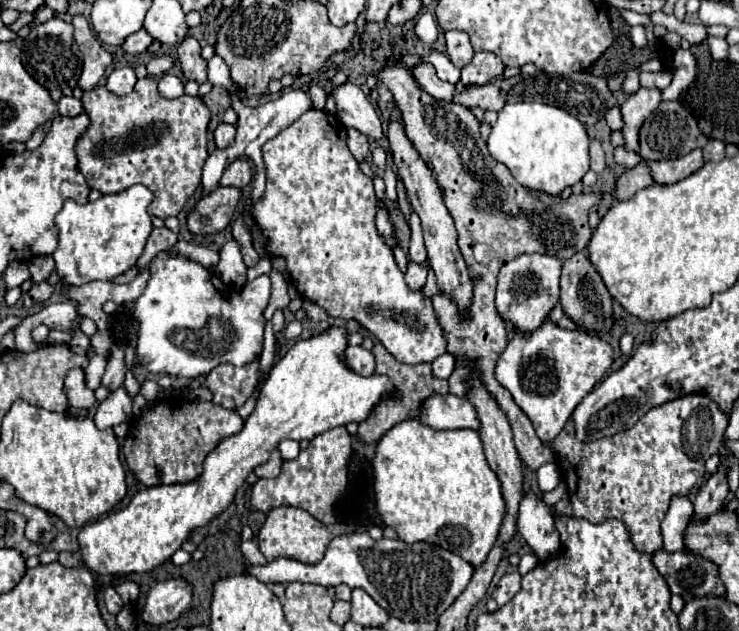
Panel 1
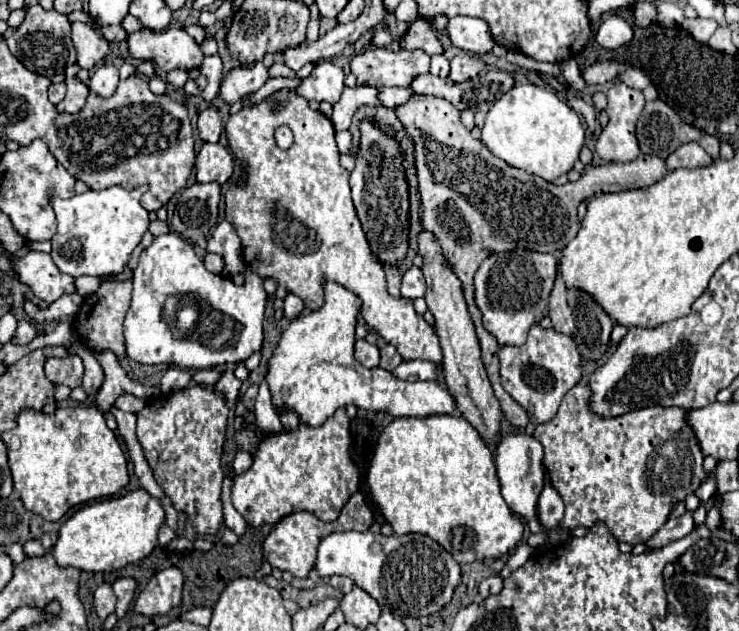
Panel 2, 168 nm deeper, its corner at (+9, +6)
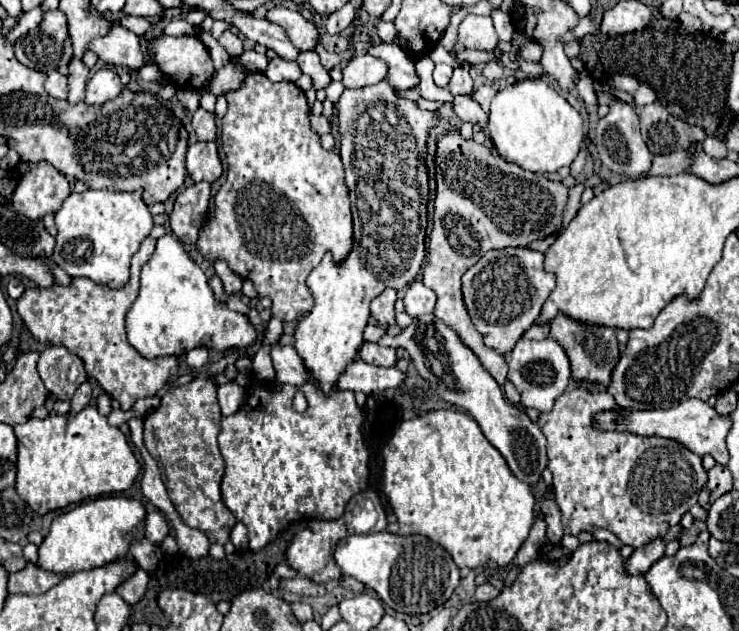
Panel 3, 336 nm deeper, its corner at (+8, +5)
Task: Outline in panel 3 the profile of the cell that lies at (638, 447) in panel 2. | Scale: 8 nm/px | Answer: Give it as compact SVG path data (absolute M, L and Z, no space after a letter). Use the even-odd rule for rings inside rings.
M578 387L570 393L562 393L552 411L540 413L538 425L546 435L548 469L554 475L554 497L562 513L564 533L580 535L582 531L594 531L596 525L598 529L602 527L612 531L624 545L638 549L654 539L664 537L670 527L678 525L682 515L696 505L698 493L706 483L706 471L702 467L702 459L678 441L662 437L638 437L620 431L598 431L590 425L596 411L616 407L618 405L610 393L588 393L586 389Z

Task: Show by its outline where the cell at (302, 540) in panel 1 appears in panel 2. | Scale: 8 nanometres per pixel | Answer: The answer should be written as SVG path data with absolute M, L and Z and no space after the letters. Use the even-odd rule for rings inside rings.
M293 512L289 516L283 516L277 522L277 526L273 528L273 532L269 532L269 536L265 536L263 556L267 558L267 562L273 568L289 570L293 576L305 578L305 576L309 576L309 572L315 566L319 540L331 532L333 532L333 524L319 520L311 512Z

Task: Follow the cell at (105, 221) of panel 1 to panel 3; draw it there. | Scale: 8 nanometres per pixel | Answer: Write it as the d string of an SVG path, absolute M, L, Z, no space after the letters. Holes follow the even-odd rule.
M94 191L70 193L56 211L56 249L52 261L70 277L88 277L96 285L120 289L130 277L130 259L140 249L140 243L150 235L154 223L142 201L142 191Z

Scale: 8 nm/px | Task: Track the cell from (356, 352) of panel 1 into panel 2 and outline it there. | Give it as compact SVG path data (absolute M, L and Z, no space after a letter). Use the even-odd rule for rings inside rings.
M357 340L355 342L355 358L365 368L375 368L375 366L379 366L379 348L373 344L367 344L365 340Z

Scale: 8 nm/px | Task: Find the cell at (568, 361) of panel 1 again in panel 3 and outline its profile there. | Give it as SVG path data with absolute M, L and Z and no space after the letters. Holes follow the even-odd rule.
M546 337L542 341L520 339L510 353L508 365L510 365L508 379L520 391L522 407L536 409L540 413L542 411L552 411L554 401L564 393L564 389L570 381L570 361L566 357L564 349L550 337Z

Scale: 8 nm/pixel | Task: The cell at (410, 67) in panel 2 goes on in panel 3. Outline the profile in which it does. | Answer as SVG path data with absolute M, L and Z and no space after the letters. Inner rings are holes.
M368 53L354 55L346 67L342 69L342 83L348 89L360 89L366 85L376 85L386 75L386 63L382 59L376 59Z

